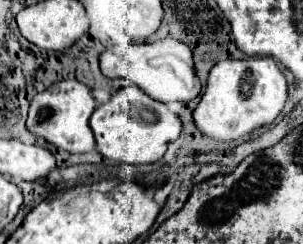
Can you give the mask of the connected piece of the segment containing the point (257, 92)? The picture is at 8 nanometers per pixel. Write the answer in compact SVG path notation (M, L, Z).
M273 58L221 60L207 78L205 92L193 110L193 122L203 136L219 142L239 140L257 128L273 124L287 98L287 82Z

